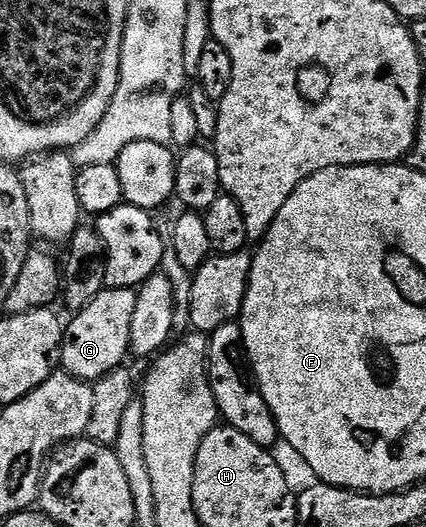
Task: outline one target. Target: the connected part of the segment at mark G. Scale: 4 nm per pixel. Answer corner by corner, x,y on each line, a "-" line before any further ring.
106,288
101,291
99,296
95,296
95,300
91,300
91,304
87,304
87,308
76,311
70,317
73,319
67,322
61,339
60,365
63,367
64,373
71,374
74,378
80,378
82,382
93,384
97,379
120,367
125,362
125,357
130,357
131,316
135,312
136,299
136,289
119,288
114,290

